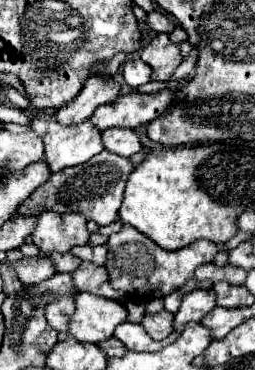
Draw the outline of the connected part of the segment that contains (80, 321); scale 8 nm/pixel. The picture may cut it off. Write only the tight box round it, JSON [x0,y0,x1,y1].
[64,292,126,342]

